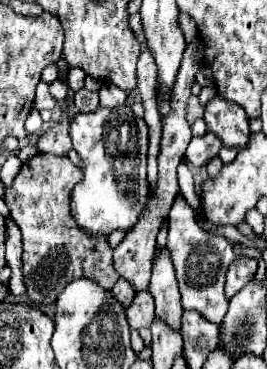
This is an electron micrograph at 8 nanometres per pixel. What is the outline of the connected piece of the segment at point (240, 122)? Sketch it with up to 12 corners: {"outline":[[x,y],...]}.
{"outline":[[214,96],[204,120],[224,146],[248,142],[248,116]]}

